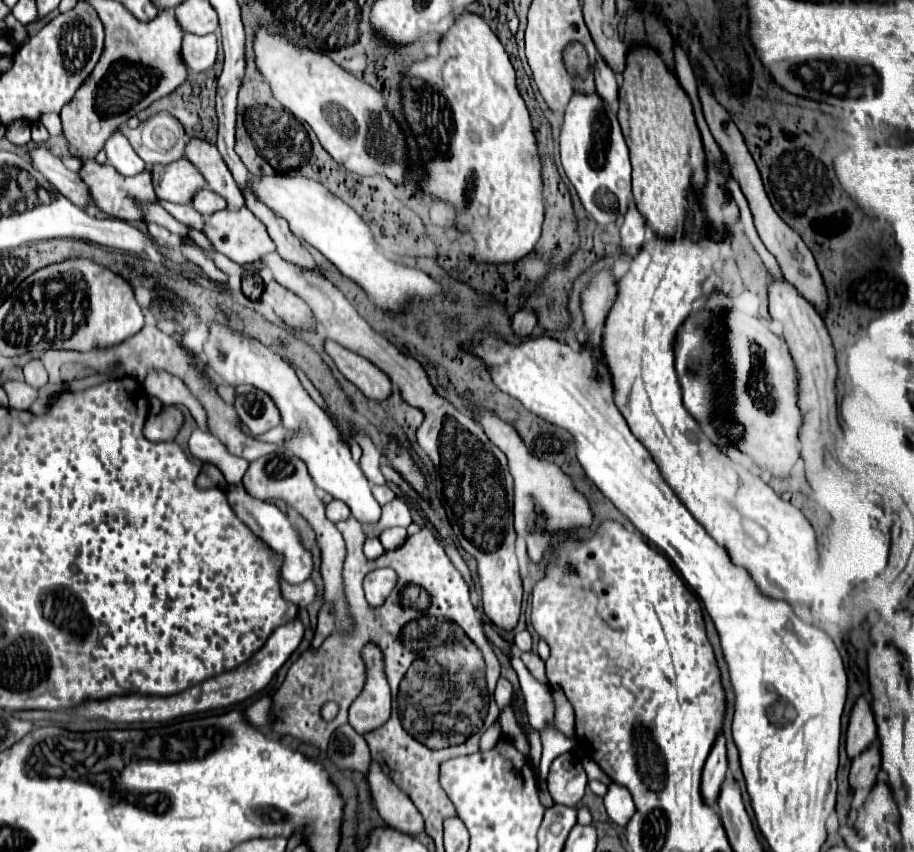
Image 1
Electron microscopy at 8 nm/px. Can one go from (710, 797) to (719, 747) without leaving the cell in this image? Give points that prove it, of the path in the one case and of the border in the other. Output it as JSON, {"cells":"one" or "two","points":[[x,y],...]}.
{"cells":"one","points":[[723,764]]}

